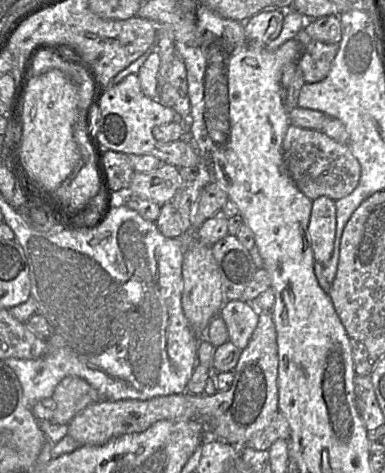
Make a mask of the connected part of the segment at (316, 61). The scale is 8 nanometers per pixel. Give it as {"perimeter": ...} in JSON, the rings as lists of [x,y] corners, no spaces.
{"perimeter":[[[304,28],[295,38],[302,45],[302,54],[297,60],[297,66],[302,70],[305,82],[315,83],[325,79],[338,52],[339,44],[315,40]]]}

